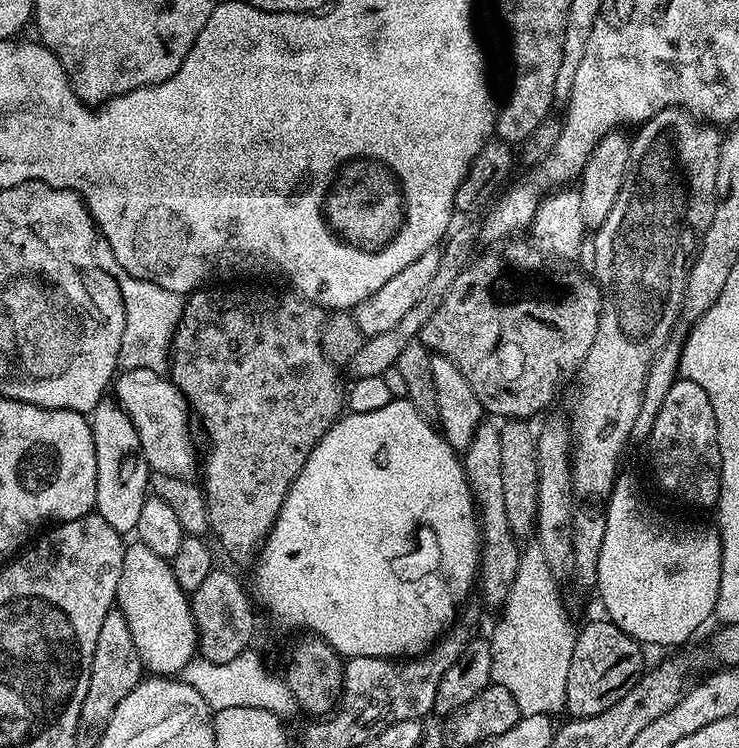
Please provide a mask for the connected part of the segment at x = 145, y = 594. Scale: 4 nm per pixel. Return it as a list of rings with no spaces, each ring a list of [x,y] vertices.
[[[132,542],[125,547],[122,578],[118,582],[116,604],[130,626],[134,646],[145,669],[151,675],[165,678],[183,673],[184,667],[197,655],[196,623],[192,617],[189,593],[178,586],[171,563],[163,560],[150,546]]]

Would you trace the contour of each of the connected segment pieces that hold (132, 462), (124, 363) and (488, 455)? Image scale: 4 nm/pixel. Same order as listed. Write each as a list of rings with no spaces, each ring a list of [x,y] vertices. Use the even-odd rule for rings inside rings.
[[[105,398],[90,414],[92,437],[98,458],[98,490],[95,511],[114,530],[122,534],[135,533],[138,517],[142,515],[142,502],[150,492],[148,460],[140,450],[140,439],[134,422],[115,399]]]
[[[125,279],[120,284],[126,310],[126,330],[122,334],[122,346],[118,350],[118,365],[121,369],[163,369],[169,363],[172,339],[178,322],[184,313],[185,297],[174,290],[166,290],[152,280]]]
[[[482,422],[477,426],[474,438],[468,449],[462,453],[464,474],[472,486],[472,495],[478,509],[480,522],[480,571],[478,573],[478,592],[484,595],[488,604],[503,605],[508,590],[514,582],[521,554],[517,537],[510,530],[510,522],[506,522],[506,502],[502,499],[502,446],[498,442],[500,429],[494,423]]]

